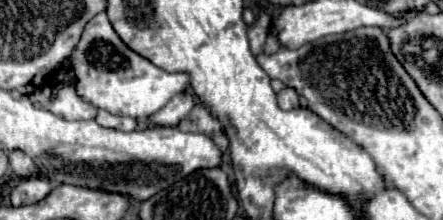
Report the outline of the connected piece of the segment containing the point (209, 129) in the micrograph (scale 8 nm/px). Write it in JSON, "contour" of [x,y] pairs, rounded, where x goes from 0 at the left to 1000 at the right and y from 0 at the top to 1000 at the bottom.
{"contour":[[[445,464],[445,482],[427,509],[427,527],[404,555],[404,582],[413,600],[454,600],[454,609],[476,618],[503,691],[517,664],[517,636],[512,636],[512,609],[503,600],[499,555],[490,555],[490,536],[454,464]]]}

